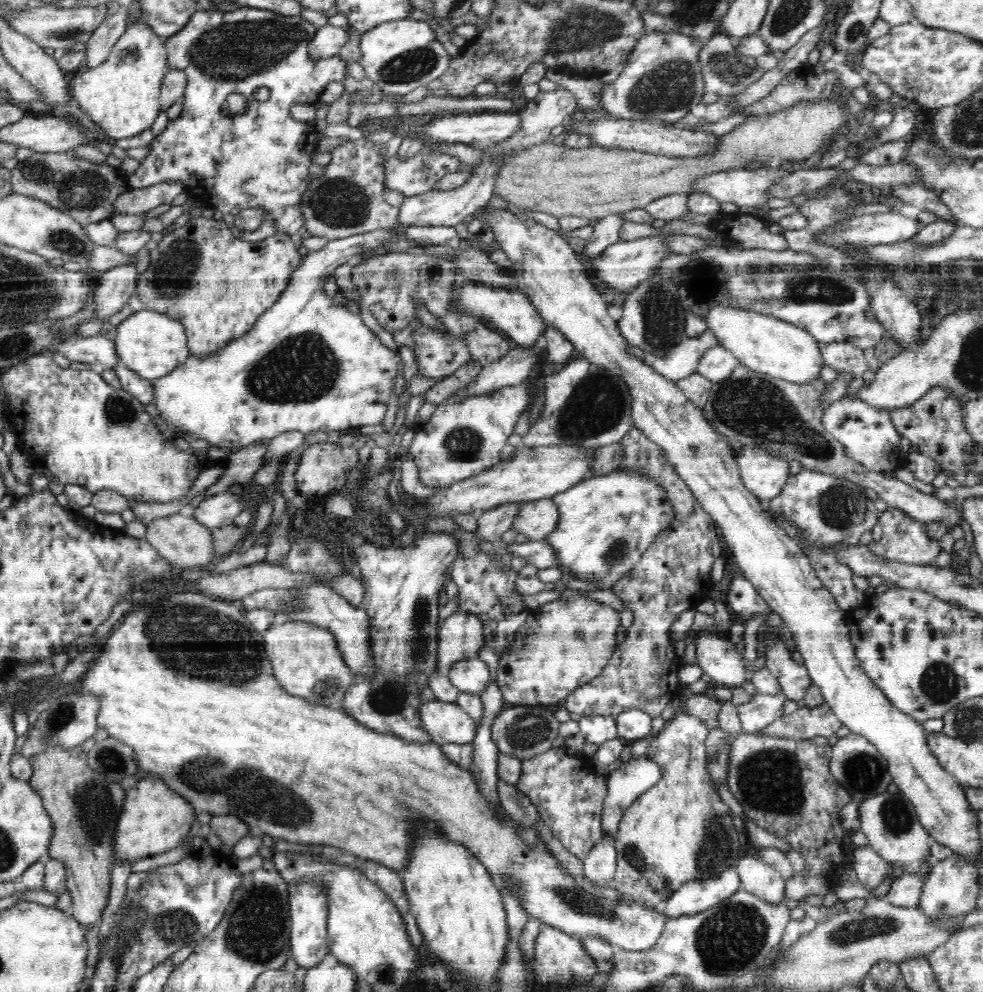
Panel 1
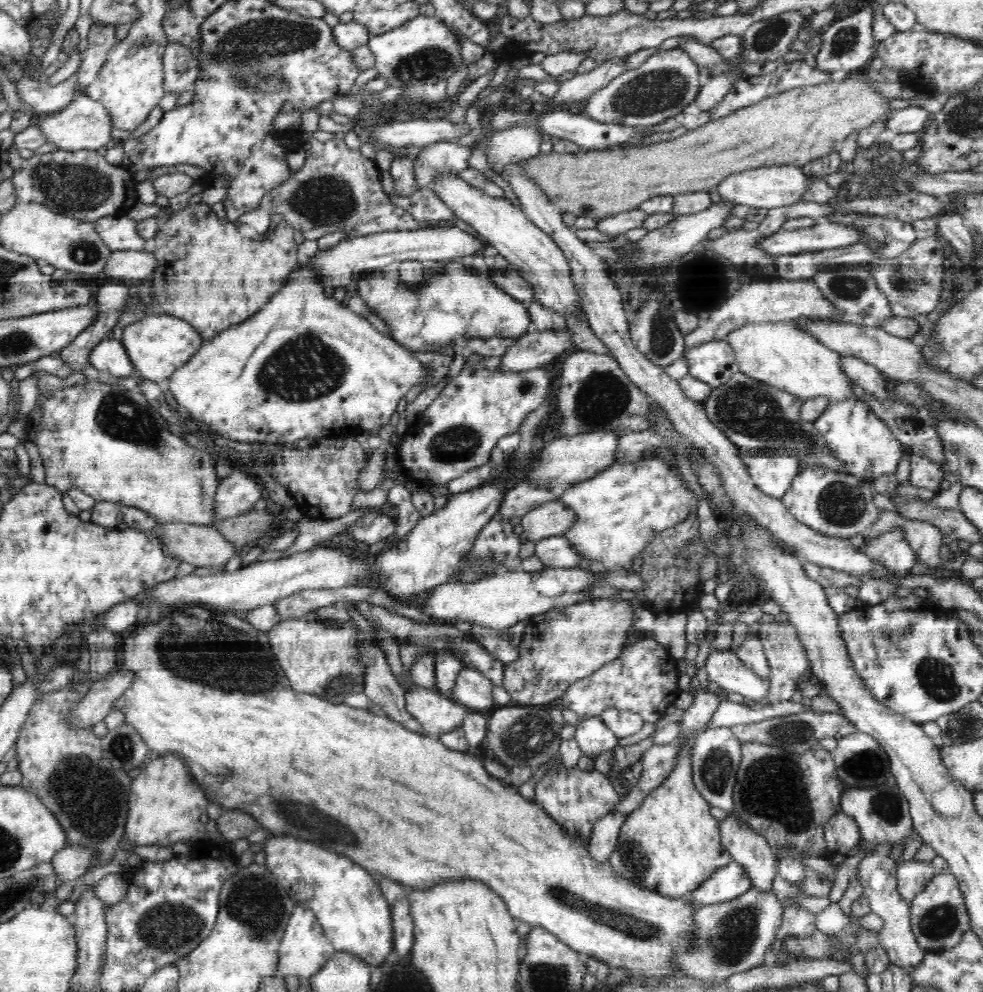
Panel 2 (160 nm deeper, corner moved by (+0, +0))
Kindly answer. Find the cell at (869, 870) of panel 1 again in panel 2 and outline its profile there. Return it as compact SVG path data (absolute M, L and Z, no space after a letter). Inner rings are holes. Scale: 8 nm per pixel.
M884 843L875 844L875 853L864 857L858 864L857 872L859 882L863 887L863 894L868 898L871 912L882 919L883 927L878 941L880 947L887 952L890 963L902 968L909 976L912 976L914 968L922 962L927 953L918 947L916 938L911 932L911 919L909 912L909 902L900 897L897 889L897 863L890 858L892 847Z

